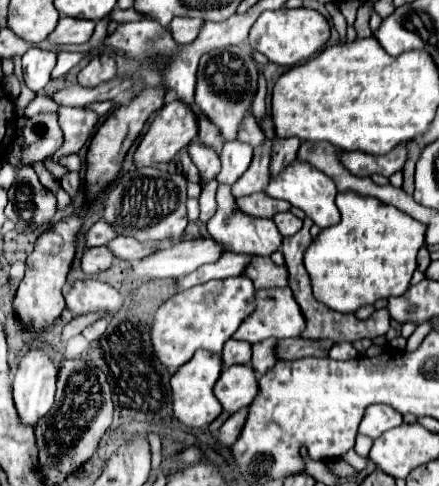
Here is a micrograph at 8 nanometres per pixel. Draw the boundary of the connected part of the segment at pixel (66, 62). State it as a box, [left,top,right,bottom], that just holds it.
[53,52,91,78]

